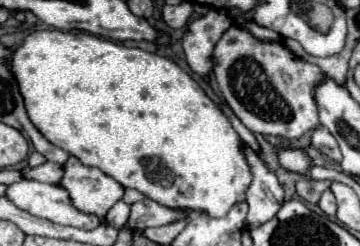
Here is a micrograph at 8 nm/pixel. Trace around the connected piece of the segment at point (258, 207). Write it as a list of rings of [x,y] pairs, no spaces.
[[[244,144],[244,156],[252,172],[252,184],[246,194],[246,202],[250,206],[246,224],[250,228],[256,228],[276,216],[276,212],[284,204],[284,190],[276,174],[270,172],[266,164],[260,160],[260,156],[246,144]]]

